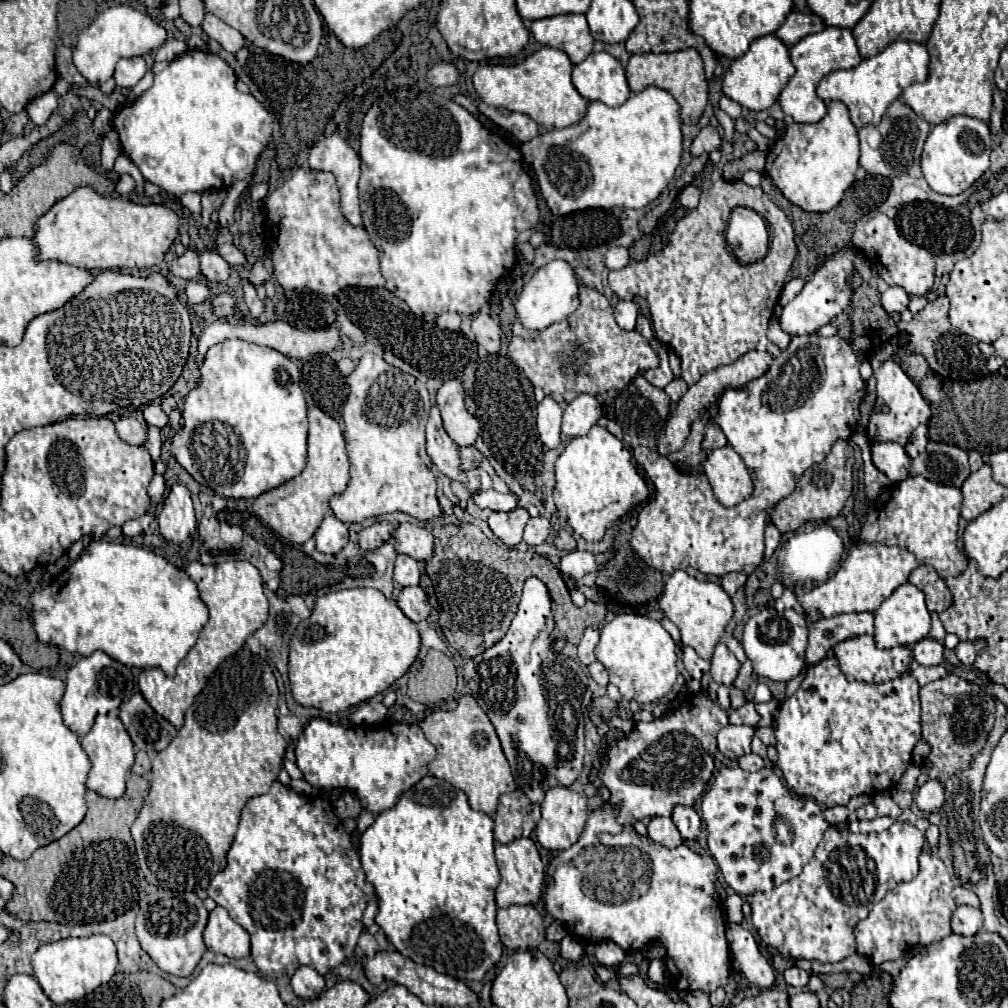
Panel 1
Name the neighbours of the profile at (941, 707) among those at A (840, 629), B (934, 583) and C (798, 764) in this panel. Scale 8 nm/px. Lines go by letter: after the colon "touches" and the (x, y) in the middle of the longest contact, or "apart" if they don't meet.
A: apart
B: apart
C: touches (920, 712)

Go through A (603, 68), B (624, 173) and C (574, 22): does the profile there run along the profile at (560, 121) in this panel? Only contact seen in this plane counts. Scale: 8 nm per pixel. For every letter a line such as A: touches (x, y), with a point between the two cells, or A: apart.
A: touches (576, 87)
B: touches (568, 125)
C: touches (562, 51)

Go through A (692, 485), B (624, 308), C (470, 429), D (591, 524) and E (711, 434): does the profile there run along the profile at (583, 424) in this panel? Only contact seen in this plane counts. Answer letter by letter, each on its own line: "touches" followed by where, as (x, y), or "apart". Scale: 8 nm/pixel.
A: apart
B: apart
C: apart
D: touches (587, 433)
E: apart

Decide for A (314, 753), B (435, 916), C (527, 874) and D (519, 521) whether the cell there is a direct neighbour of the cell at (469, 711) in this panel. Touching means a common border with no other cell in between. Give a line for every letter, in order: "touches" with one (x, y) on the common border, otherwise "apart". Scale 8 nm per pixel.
A: touches (430, 743)
B: touches (463, 792)
C: apart
D: apart

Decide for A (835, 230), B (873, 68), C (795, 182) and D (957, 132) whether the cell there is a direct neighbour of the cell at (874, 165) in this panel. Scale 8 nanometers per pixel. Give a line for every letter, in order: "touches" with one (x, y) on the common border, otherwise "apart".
A: touches (879, 175)
B: touches (886, 110)
C: touches (859, 147)
D: touches (924, 144)

